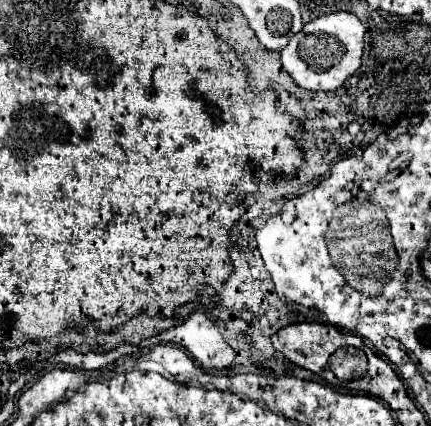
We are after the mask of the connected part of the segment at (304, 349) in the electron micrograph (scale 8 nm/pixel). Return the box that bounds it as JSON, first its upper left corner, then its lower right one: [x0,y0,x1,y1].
[272,323,350,373]

